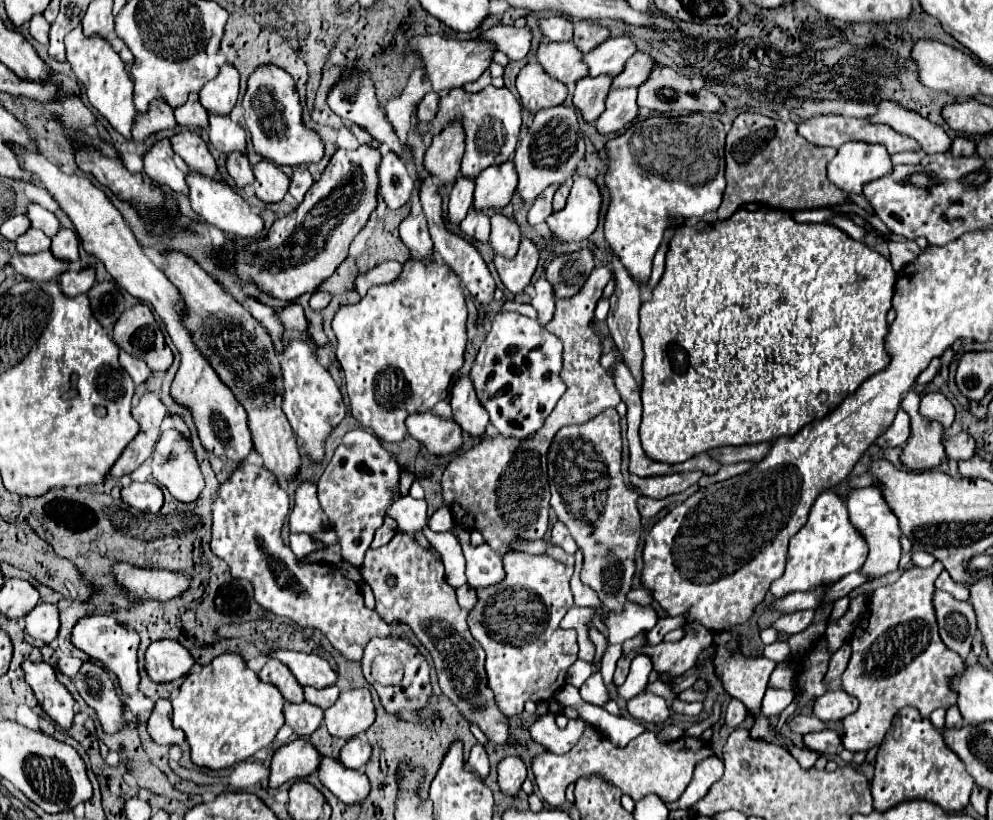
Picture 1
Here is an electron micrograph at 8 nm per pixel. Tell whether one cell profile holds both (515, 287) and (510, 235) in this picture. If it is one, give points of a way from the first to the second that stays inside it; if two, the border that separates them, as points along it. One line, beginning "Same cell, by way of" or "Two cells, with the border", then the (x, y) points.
Two cells, with the border (497, 256), (502, 256), (505, 258), (515, 257), (520, 246), (520, 241), (523, 238)

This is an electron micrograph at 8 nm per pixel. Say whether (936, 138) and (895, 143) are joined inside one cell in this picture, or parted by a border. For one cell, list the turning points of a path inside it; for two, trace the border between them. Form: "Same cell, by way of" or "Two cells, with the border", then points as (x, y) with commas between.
Two cells, with the border (869, 118), (875, 124), (887, 125), (894, 129), (894, 131), (916, 140), (919, 143), (918, 149)

